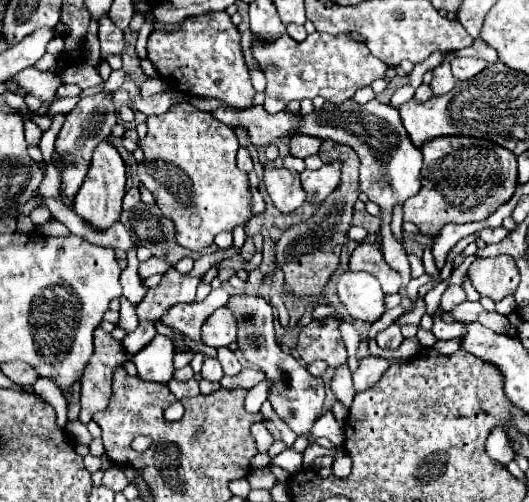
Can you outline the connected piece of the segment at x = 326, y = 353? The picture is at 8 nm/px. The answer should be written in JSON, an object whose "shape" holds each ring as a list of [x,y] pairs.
{"shape":[[[326,316],[306,324],[298,334],[296,354],[306,364],[312,364],[314,360],[324,360],[332,368],[344,364],[348,356],[340,334],[340,320]]]}

